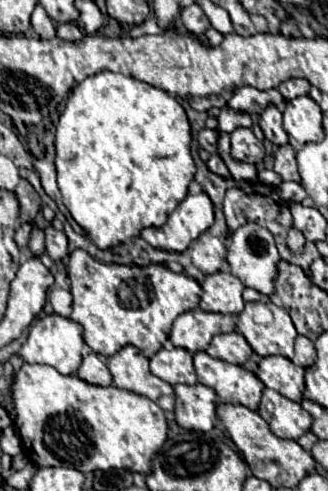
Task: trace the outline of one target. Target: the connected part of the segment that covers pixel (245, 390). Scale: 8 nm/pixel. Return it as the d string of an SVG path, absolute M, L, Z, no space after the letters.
M205 351L195 353L195 371L199 383L211 387L223 403L241 403L257 411L265 385L247 369L209 357Z

